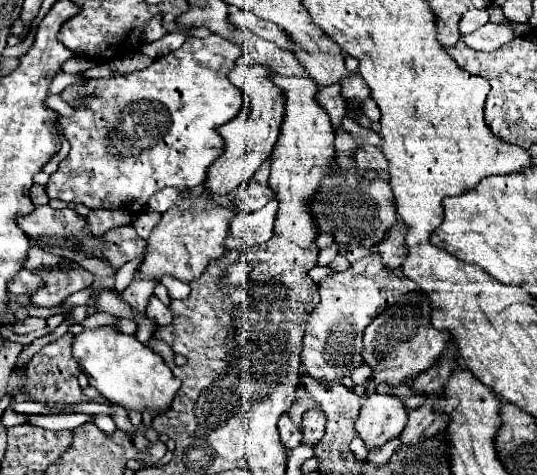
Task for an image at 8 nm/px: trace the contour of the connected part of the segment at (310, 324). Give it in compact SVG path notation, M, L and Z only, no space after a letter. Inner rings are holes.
M371 253L363 257L343 273L335 273L319 281L319 295L321 301L313 309L311 317L307 319L307 329L303 337L303 351L301 363L313 379L335 379L341 381L343 371L353 371L363 365L363 329L389 305L395 303L399 291L413 291L417 285L411 279L401 279L391 273L379 253Z

